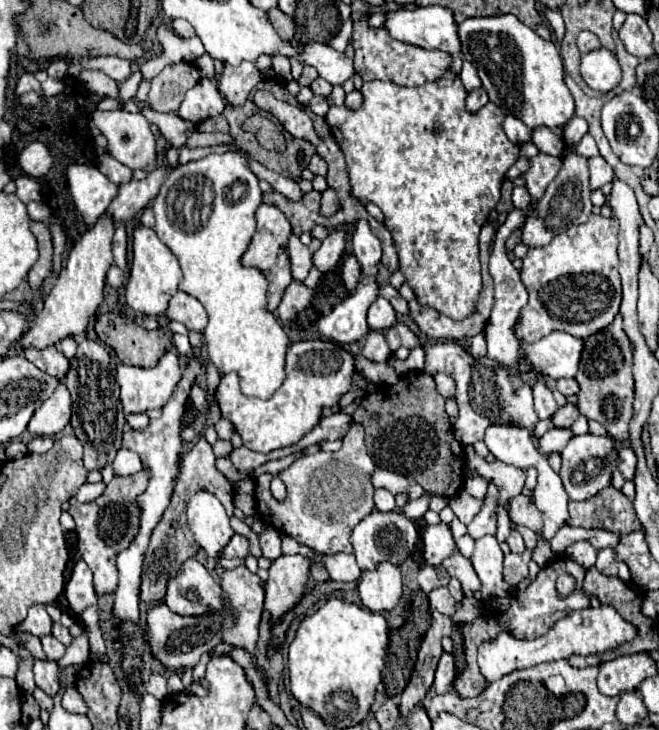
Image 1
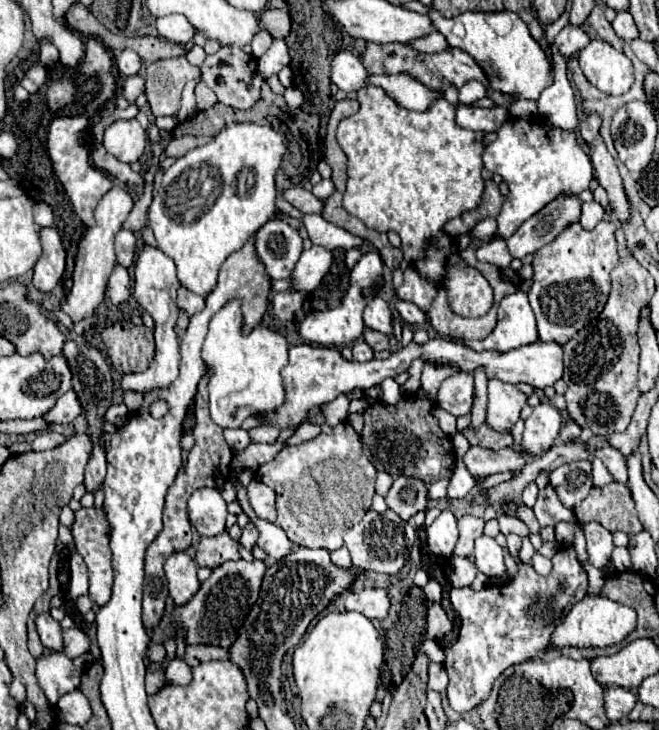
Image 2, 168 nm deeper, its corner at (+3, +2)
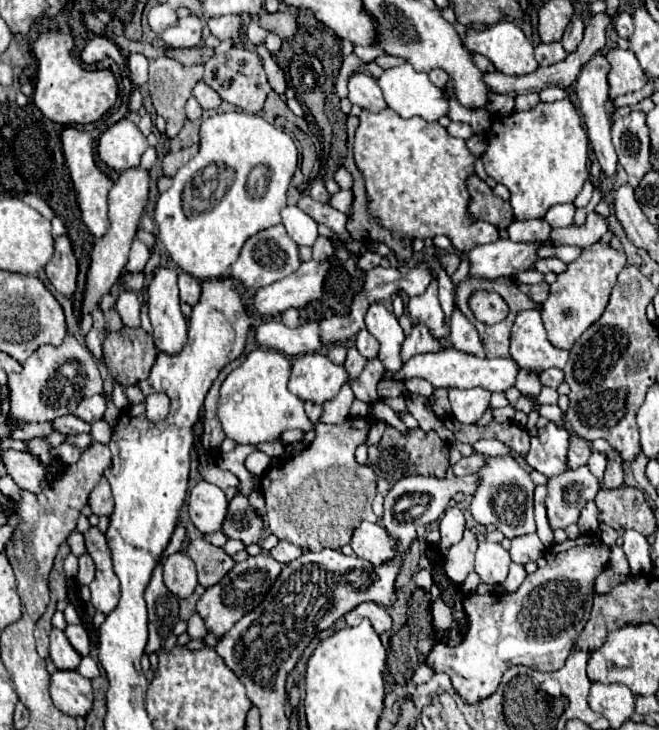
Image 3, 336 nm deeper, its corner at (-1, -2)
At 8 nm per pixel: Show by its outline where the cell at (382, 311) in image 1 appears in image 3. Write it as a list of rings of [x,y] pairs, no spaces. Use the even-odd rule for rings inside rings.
[[[373,303],[367,309],[365,325],[367,325],[367,331],[381,345],[377,357],[383,363],[385,371],[391,371],[391,373],[399,371],[401,365],[403,365],[401,357],[399,357],[399,349],[401,349],[405,335],[403,335],[403,329],[397,323],[397,317],[393,313],[389,313],[383,303]]]

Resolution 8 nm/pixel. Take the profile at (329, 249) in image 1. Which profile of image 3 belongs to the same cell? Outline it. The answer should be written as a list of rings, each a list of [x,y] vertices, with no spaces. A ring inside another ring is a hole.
[[[329,261],[301,263],[301,267],[293,275],[257,289],[253,297],[253,307],[263,317],[279,317],[291,307],[305,307],[307,303],[321,297],[327,269]]]

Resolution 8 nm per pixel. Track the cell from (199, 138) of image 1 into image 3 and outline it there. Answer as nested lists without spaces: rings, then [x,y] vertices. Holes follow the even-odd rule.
[[[193,145],[193,147],[187,147],[187,149],[181,149],[181,151],[177,151],[177,153],[169,153],[169,155],[165,155],[165,159],[163,159],[163,173],[167,175],[167,177],[173,177],[177,171],[179,171],[179,167],[183,167],[191,157],[195,157],[195,153],[197,153],[197,145]]]

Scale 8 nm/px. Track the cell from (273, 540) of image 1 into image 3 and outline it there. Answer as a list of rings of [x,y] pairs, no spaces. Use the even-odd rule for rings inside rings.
[[[279,541],[279,545],[269,551],[269,555],[271,555],[273,559],[277,559],[279,563],[283,563],[283,565],[285,565],[285,563],[291,563],[291,561],[297,559],[301,553],[303,553],[303,549],[297,547],[297,545],[293,545],[293,543],[289,543],[289,541]]]

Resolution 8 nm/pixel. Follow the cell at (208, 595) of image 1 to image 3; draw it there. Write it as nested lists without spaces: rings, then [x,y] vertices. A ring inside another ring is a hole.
[[[181,551],[169,555],[163,563],[163,583],[177,597],[189,597],[197,587],[195,563]]]

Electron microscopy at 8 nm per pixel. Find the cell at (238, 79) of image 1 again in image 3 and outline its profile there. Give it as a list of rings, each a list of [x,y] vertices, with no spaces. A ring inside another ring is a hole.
[[[231,47],[225,53],[215,53],[207,63],[205,63],[205,73],[203,73],[203,81],[215,89],[219,93],[219,97],[231,105],[237,105],[239,109],[247,111],[247,113],[257,113],[263,109],[265,97],[271,91],[267,77],[265,77],[265,69],[261,63],[261,57],[255,51],[249,49],[239,49],[239,47]]]

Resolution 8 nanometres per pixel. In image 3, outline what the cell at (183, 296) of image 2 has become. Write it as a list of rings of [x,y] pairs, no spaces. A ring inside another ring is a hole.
[[[179,273],[177,275],[177,285],[179,285],[181,301],[185,301],[189,305],[197,303],[197,299],[201,297],[201,285],[195,277],[191,277],[189,273]]]

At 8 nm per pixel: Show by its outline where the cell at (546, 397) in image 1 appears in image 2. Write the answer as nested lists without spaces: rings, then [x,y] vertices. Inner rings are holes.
[[[541,401],[537,407],[533,407],[531,417],[525,421],[521,449],[535,457],[543,455],[555,445],[561,423],[563,423],[563,417],[559,409],[555,409],[549,401]]]

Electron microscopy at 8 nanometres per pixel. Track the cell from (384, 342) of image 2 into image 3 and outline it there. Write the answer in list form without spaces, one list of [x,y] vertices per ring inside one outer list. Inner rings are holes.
[[[361,329],[361,331],[357,333],[355,347],[357,347],[357,351],[359,351],[365,359],[375,359],[375,357],[377,357],[377,351],[379,351],[377,339],[373,339],[373,335],[371,335],[367,329]]]

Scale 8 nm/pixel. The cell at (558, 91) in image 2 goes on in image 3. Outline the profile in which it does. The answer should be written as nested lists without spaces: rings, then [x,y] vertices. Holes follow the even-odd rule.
[[[547,87],[539,92],[541,101],[557,101],[557,99],[565,99],[569,97],[565,89],[559,89],[559,87]]]

